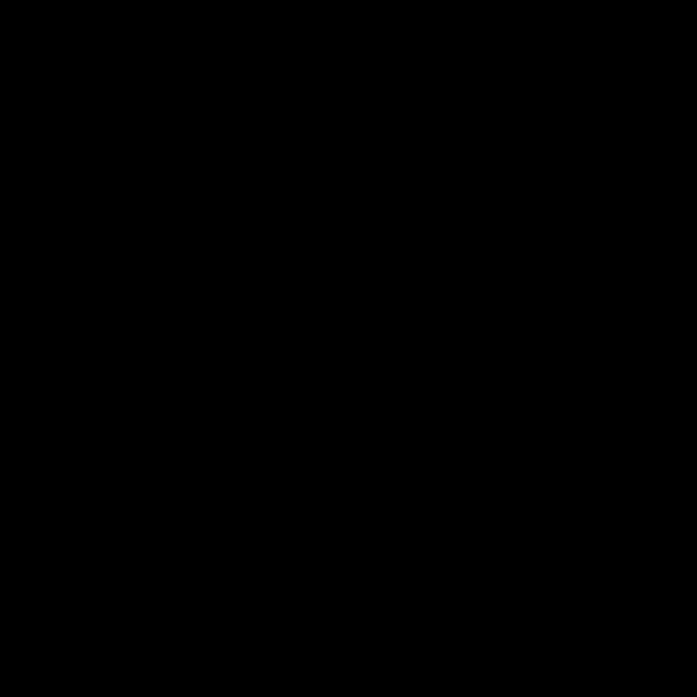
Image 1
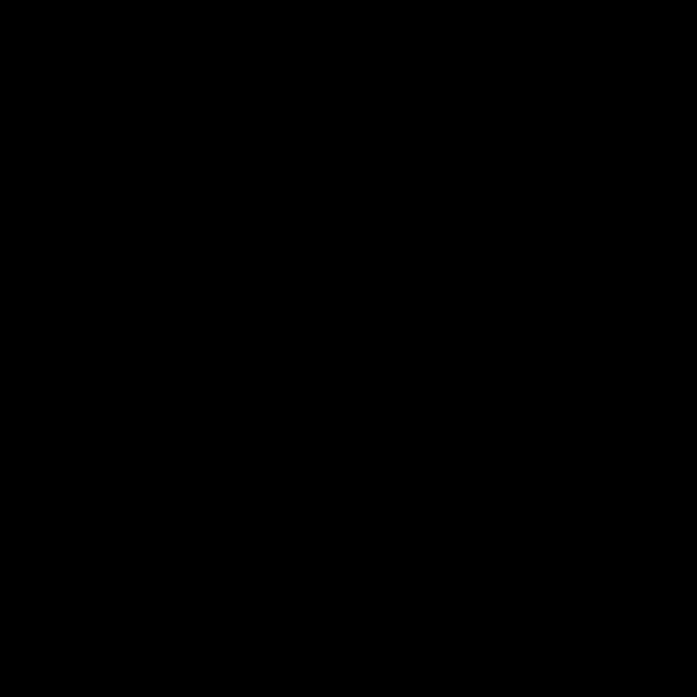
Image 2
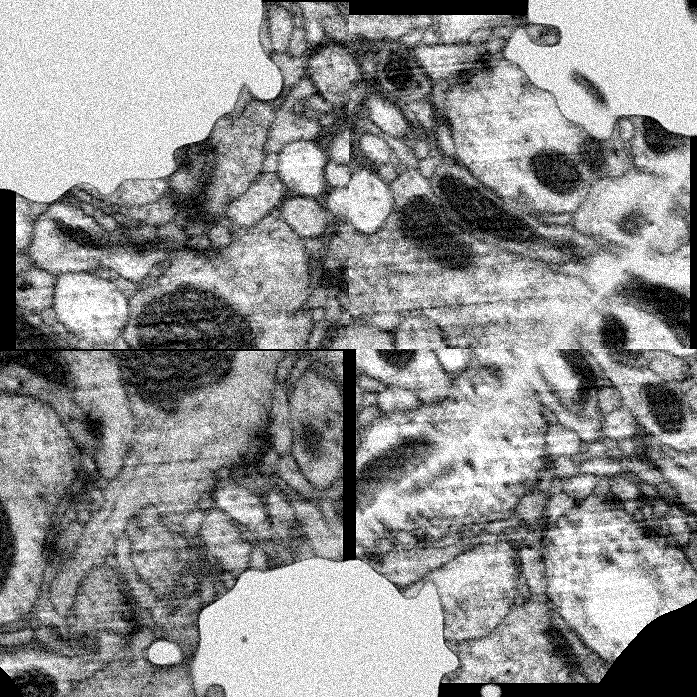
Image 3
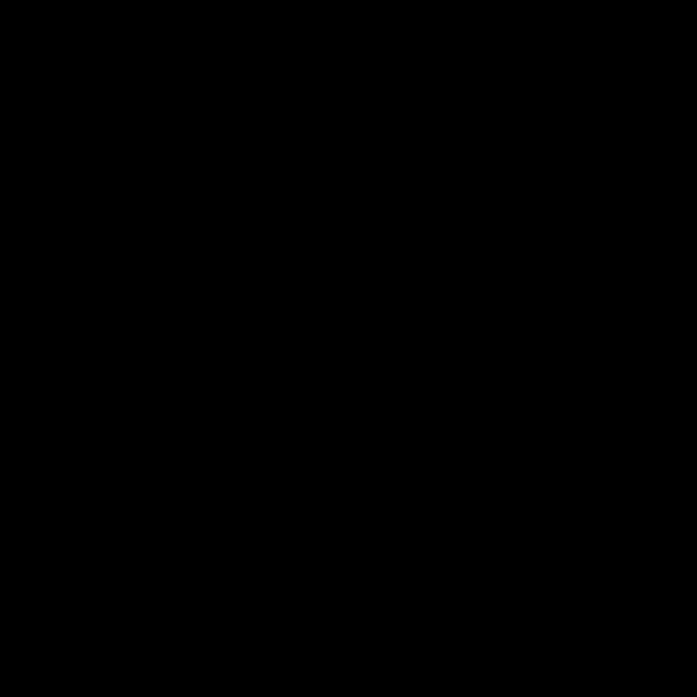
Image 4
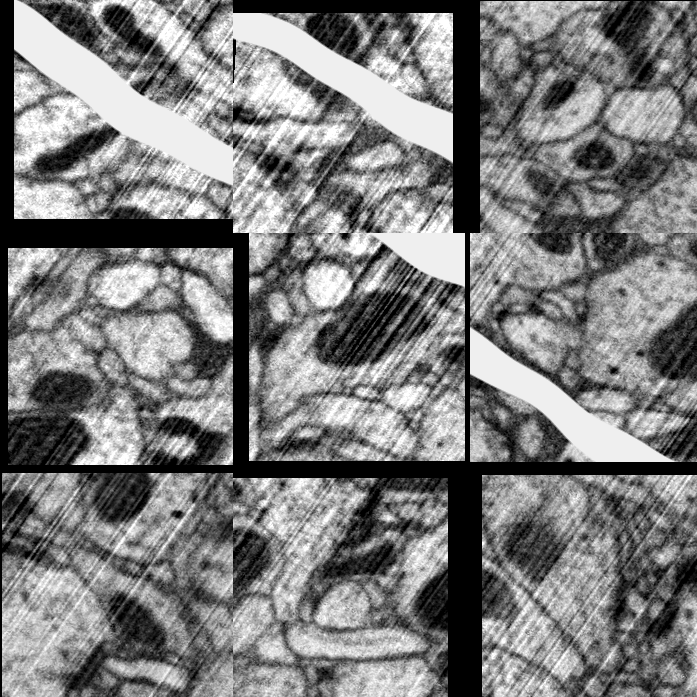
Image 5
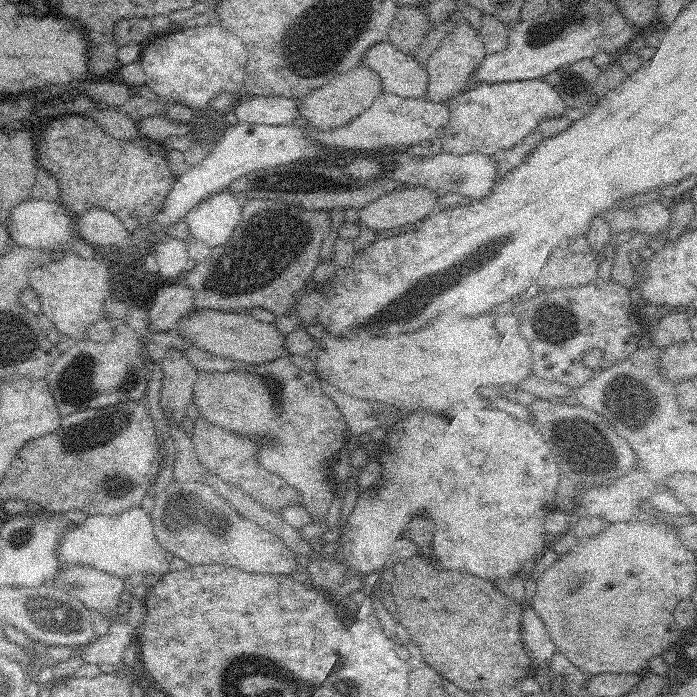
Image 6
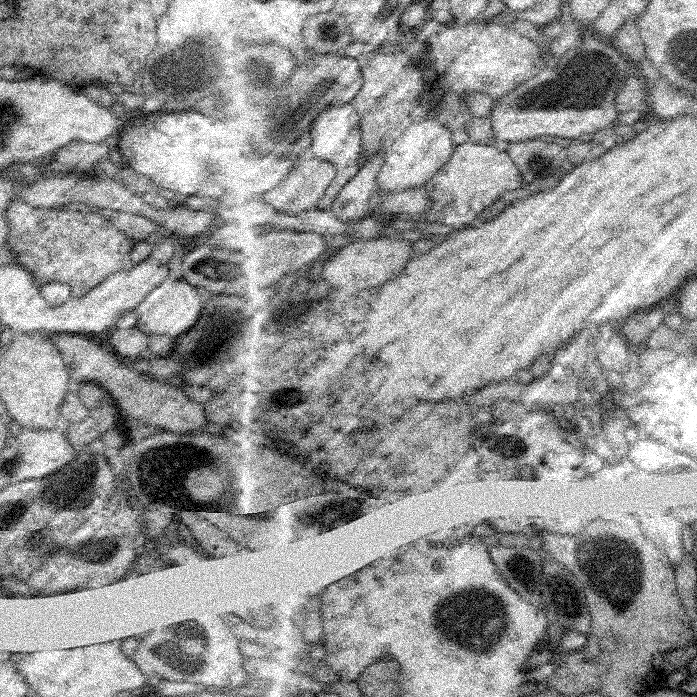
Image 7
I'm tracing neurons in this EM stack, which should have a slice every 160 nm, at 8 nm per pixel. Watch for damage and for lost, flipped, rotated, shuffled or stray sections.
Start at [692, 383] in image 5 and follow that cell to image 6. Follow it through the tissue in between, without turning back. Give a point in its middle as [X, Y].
[347, 95]

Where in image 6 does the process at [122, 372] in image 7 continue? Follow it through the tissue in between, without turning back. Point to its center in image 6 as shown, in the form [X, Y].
[238, 336]

